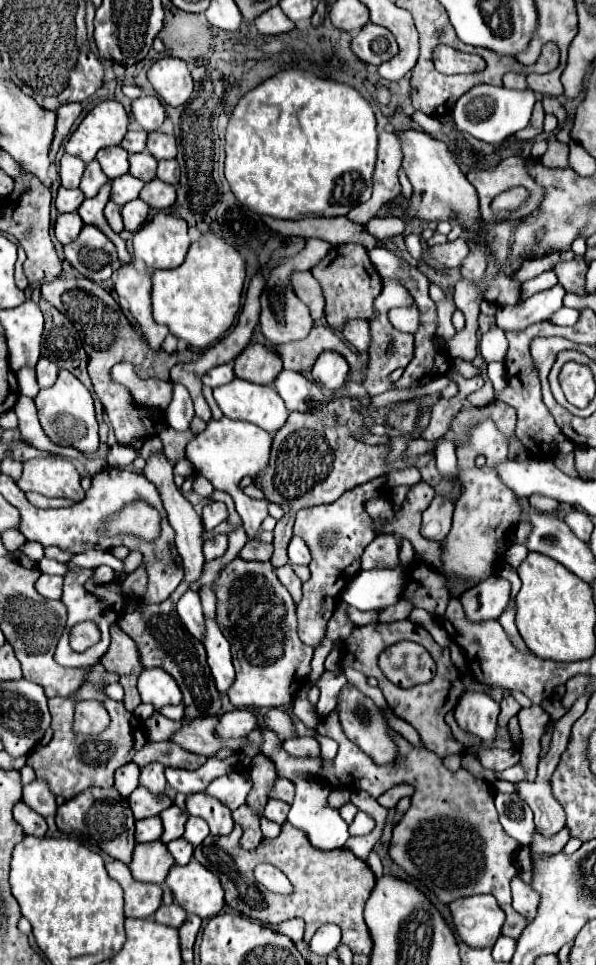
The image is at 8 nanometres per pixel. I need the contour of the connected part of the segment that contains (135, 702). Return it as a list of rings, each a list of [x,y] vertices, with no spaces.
[[[114,623],[110,627],[110,635],[112,635],[110,649],[106,651],[106,655],[102,657],[100,663],[106,667],[106,671],[120,673],[120,685],[124,687],[124,693],[126,693],[124,705],[128,711],[134,711],[140,705],[136,681],[138,681],[138,675],[142,673],[144,665],[140,663],[136,643],[120,629],[118,623]]]

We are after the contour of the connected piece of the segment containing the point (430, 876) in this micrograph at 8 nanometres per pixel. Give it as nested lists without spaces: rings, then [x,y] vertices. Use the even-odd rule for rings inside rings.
[[[336,711],[320,719],[317,732],[338,743],[334,763],[326,763],[320,757],[318,759],[290,757],[278,745],[278,739],[274,737],[274,733],[270,733],[268,729],[262,729],[264,743],[260,751],[276,763],[278,775],[286,779],[292,779],[294,773],[300,773],[300,771],[308,775],[318,775],[318,777],[324,775],[326,783],[330,785],[332,785],[332,779],[336,785],[340,783],[340,787],[348,787],[348,781],[350,781],[354,789],[368,791],[372,797],[380,797],[380,793],[388,791],[390,785],[394,783],[414,785],[416,791],[410,805],[410,823],[402,823],[400,827],[402,831],[392,831],[390,857],[396,861],[398,867],[402,867],[410,875],[412,881],[422,881],[418,885],[430,889],[444,903],[452,903],[454,899],[460,899],[466,895],[492,893],[498,899],[502,911],[506,913],[502,935],[518,939],[528,925],[526,917],[512,909],[512,901],[510,901],[510,881],[514,879],[514,875],[518,875],[514,861],[510,863],[510,855],[514,855],[514,851],[518,849],[518,841],[506,835],[502,825],[498,823],[498,813],[494,807],[496,791],[492,789],[492,785],[488,781],[476,779],[466,769],[458,769],[456,773],[448,771],[436,753],[430,753],[424,747],[416,747],[408,743],[394,729],[390,729],[390,733],[394,733],[394,743],[398,745],[398,757],[394,759],[394,765],[392,763],[376,765],[366,753],[362,753],[352,741],[346,739],[346,735],[342,733],[342,727],[338,725]],[[478,843],[480,843],[480,863],[478,863]]]

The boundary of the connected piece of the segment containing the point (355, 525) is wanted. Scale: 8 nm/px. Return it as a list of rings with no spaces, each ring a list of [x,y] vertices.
[[[376,477],[364,485],[354,487],[352,491],[346,491],[330,505],[316,505],[296,513],[294,535],[302,537],[312,553],[312,561],[308,565],[310,579],[304,583],[304,597],[300,605],[296,605],[298,635],[306,645],[316,649],[326,637],[326,623],[336,609],[342,589],[348,585],[350,577],[360,571],[360,557],[366,545],[372,543],[378,535],[372,517],[364,509],[364,503],[374,497],[388,497],[388,491],[386,477]]]

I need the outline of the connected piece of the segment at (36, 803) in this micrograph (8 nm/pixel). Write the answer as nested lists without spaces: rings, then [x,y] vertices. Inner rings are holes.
[[[36,779],[24,787],[22,801],[42,817],[56,815],[56,797],[50,793],[48,785],[42,779]]]

